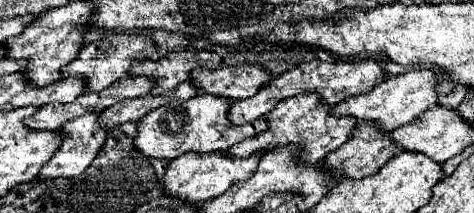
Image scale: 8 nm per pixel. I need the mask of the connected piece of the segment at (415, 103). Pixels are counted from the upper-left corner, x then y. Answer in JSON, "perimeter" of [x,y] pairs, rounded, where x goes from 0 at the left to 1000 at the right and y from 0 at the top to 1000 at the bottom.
{"perimeter":[[[869,329],[844,357],[814,366],[806,394],[789,404],[781,432],[759,441],[751,460],[734,460],[734,479],[717,479],[717,498],[700,507],[700,545],[734,545],[751,563],[789,573],[797,610],[827,620],[840,592],[869,573],[882,535],[920,488],[920,357],[911,329]]]}

